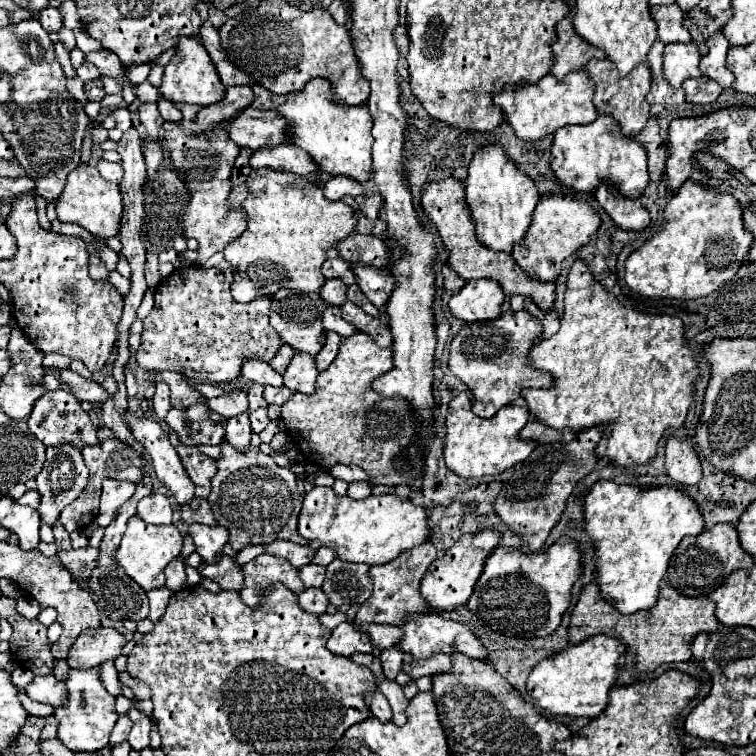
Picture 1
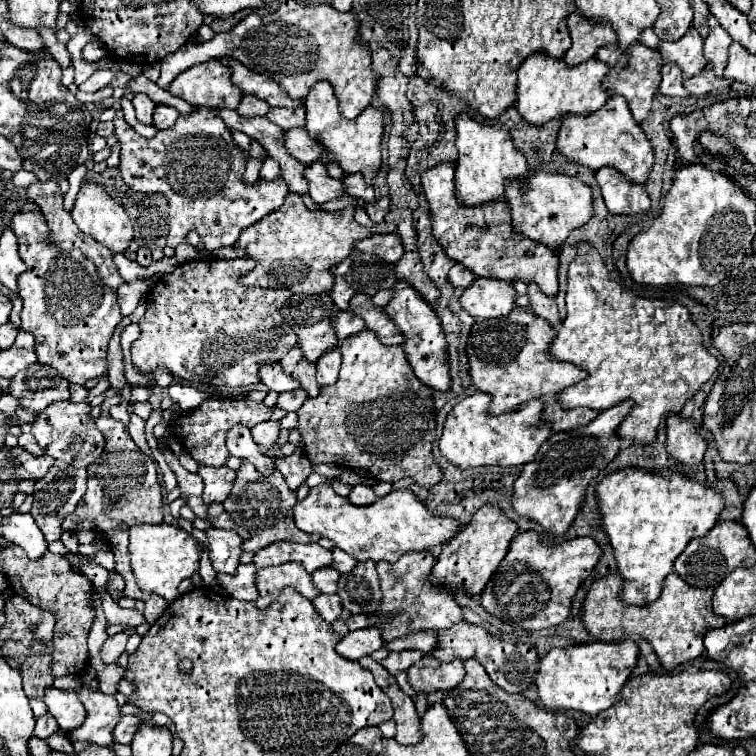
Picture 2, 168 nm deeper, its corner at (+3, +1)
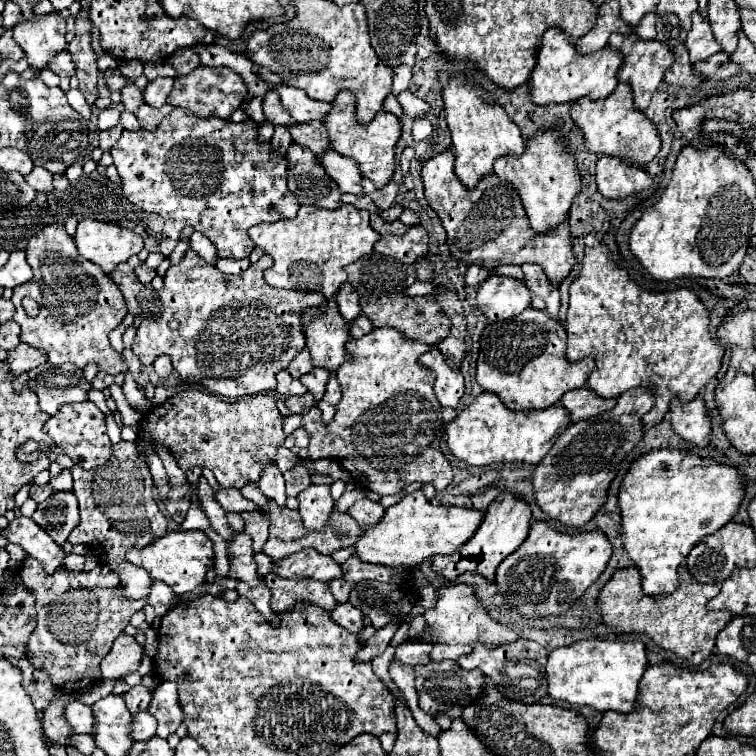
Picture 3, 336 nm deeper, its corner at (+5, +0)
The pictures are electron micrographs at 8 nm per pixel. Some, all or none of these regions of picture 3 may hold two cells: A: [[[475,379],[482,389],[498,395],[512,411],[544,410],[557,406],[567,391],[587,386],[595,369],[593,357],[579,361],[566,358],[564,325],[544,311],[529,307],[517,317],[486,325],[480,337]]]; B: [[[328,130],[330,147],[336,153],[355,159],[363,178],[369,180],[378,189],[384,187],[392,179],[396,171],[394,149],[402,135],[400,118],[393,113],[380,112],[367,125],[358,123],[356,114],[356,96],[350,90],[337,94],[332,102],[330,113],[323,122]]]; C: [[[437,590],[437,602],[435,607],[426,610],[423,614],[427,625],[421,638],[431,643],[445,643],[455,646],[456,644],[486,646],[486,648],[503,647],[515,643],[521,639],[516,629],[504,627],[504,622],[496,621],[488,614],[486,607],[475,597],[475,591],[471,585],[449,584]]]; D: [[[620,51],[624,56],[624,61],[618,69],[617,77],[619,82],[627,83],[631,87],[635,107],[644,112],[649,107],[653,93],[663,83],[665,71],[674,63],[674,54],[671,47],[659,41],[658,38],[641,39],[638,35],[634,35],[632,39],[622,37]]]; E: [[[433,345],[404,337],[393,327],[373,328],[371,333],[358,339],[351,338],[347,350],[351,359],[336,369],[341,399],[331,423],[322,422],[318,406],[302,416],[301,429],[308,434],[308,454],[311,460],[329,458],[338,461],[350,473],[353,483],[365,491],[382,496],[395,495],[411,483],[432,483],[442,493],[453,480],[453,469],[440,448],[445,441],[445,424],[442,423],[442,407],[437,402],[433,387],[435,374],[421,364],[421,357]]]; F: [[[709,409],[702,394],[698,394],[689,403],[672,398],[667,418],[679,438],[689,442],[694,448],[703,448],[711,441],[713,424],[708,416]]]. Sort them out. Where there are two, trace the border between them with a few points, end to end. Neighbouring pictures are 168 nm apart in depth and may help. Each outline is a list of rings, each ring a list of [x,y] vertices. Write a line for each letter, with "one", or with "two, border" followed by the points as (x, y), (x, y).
A: one
B: one
C: one
D: one
E: one
F: one

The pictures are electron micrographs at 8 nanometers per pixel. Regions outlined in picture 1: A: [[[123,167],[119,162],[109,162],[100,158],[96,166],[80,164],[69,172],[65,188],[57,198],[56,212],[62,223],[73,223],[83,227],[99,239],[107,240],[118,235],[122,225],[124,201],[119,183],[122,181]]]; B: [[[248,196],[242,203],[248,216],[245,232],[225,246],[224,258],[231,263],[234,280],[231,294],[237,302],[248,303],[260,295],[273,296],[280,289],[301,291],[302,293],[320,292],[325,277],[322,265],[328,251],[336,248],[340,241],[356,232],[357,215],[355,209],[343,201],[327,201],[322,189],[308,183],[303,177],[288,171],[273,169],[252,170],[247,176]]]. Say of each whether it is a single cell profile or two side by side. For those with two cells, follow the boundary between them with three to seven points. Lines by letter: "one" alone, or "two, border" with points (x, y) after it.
A: two, border (96, 166), (98, 172), (107, 180), (118, 183)
B: one

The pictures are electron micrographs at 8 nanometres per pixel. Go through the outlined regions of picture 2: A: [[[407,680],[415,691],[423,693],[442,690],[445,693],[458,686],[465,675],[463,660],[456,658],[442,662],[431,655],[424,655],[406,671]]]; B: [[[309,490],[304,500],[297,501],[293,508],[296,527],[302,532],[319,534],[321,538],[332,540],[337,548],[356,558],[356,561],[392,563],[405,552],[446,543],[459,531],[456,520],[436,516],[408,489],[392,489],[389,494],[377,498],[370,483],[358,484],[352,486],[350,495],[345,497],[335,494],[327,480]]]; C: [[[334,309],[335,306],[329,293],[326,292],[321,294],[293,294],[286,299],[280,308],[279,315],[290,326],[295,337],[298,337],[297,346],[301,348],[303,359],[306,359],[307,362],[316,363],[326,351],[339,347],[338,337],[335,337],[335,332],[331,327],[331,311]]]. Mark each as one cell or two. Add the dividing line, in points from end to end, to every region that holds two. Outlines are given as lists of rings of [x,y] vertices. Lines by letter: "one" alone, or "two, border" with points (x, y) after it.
A: one
B: two, border (347, 497), (352, 503), (357, 505), (366, 505), (377, 499)
C: one

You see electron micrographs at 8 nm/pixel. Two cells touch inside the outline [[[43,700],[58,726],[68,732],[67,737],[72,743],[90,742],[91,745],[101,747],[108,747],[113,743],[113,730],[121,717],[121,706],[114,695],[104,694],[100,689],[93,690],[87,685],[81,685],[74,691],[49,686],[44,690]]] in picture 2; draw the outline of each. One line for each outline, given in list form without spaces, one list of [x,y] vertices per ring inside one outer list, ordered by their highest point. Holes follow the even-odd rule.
[[[81,685],[73,691],[86,710],[81,726],[69,730],[67,737],[72,743],[90,742],[91,745],[108,747],[113,743],[113,730],[121,717],[120,705],[114,695],[104,694],[102,690],[93,690]]]
[[[49,686],[44,690],[43,700],[48,706],[48,712],[64,731],[68,732],[83,724],[86,710],[73,691],[58,690],[54,686]]]

